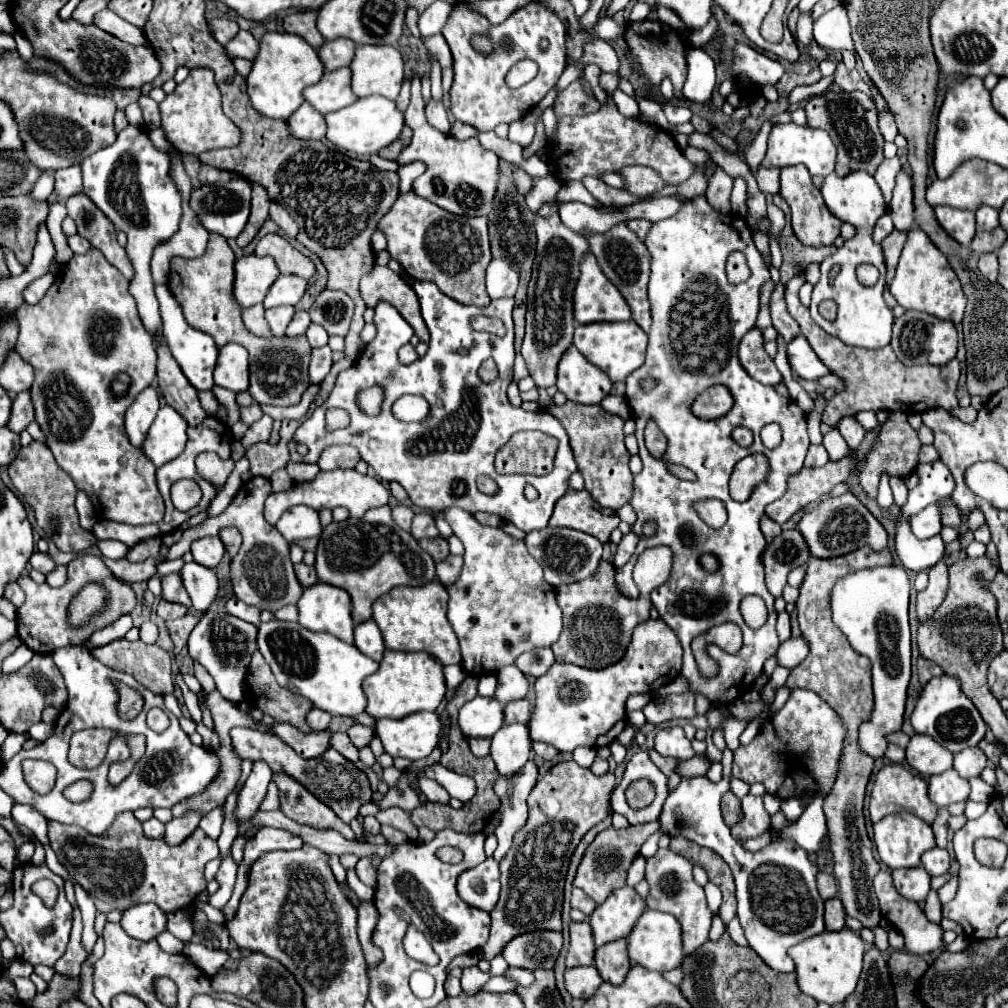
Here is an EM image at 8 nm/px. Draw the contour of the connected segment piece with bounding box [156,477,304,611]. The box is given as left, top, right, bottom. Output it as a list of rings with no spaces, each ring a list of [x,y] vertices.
[[[252,477],[250,481],[246,481],[238,489],[236,497],[226,507],[226,511],[222,511],[220,515],[214,515],[214,517],[208,517],[204,523],[200,523],[196,527],[186,529],[182,539],[168,549],[168,555],[156,559],[156,565],[160,565],[162,561],[182,557],[184,553],[190,551],[190,545],[196,539],[202,539],[202,537],[208,537],[208,535],[218,535],[218,531],[224,529],[224,527],[236,527],[236,529],[240,529],[240,533],[244,537],[244,543],[238,551],[238,557],[234,557],[232,565],[230,565],[234,595],[240,601],[244,601],[246,605],[254,605],[258,609],[268,609],[268,611],[278,611],[284,605],[298,603],[304,587],[300,585],[300,581],[294,575],[294,567],[292,567],[292,561],[290,561],[290,555],[288,555],[290,543],[278,533],[278,529],[274,525],[266,523],[266,519],[262,515],[264,501],[270,493],[272,493],[270,479]]]

